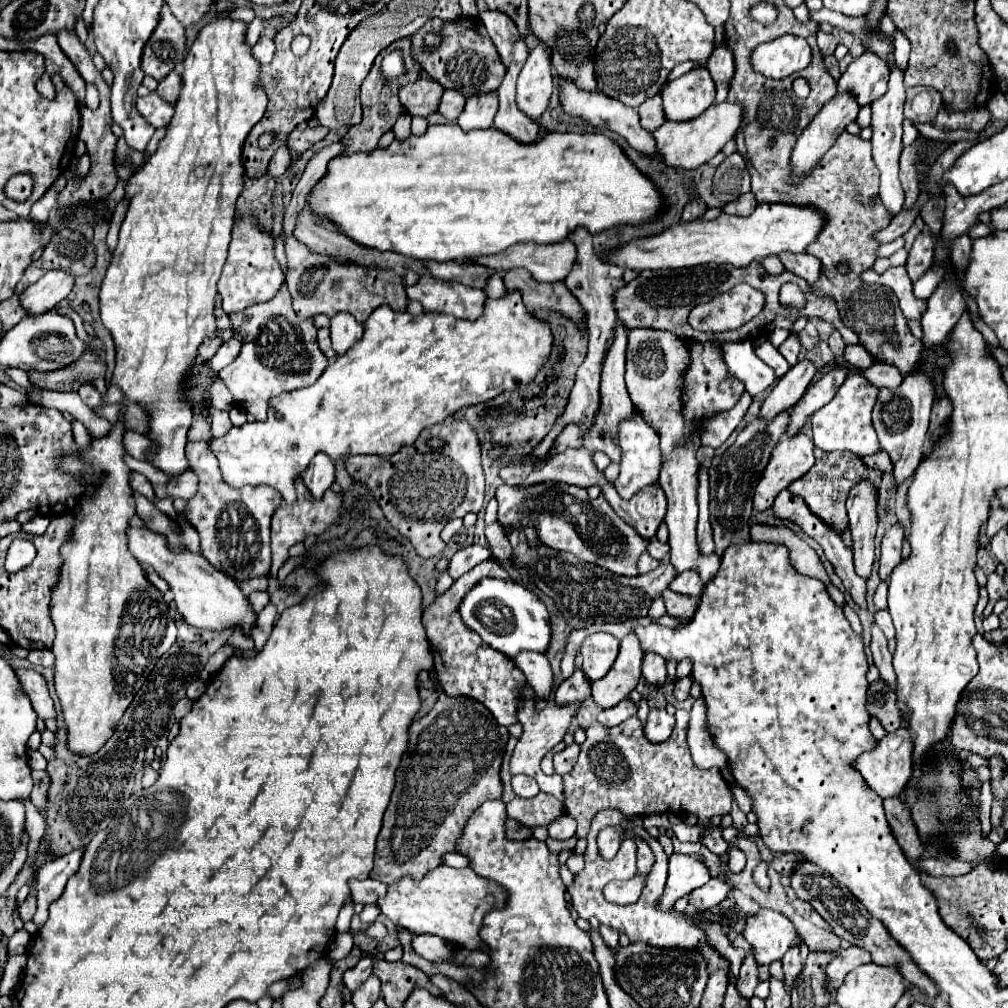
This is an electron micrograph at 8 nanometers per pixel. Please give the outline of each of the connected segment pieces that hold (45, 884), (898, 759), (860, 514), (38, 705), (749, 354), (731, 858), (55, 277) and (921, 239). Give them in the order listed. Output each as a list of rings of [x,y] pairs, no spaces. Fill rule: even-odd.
[[[72,850],[70,854],[46,862],[38,868],[38,874],[34,878],[38,910],[32,920],[36,926],[44,926],[44,922],[48,920],[48,906],[60,898],[68,878],[78,870],[80,860],[82,860],[82,850]]]
[[[898,728],[896,732],[888,732],[882,740],[878,740],[878,744],[872,752],[860,754],[860,758],[856,758],[856,762],[852,766],[862,774],[866,784],[880,798],[900,796],[912,776],[912,734],[906,728]]]
[[[858,482],[848,496],[848,518],[852,534],[854,570],[864,580],[874,564],[874,534],[878,526],[878,490],[870,482]]]
[[[18,668],[16,670],[16,676],[24,688],[24,692],[28,694],[32,706],[34,706],[34,712],[46,720],[46,718],[54,718],[56,712],[54,712],[54,706],[52,706],[52,698],[48,694],[48,688],[46,688],[46,680],[42,674],[34,672],[34,670],[28,670],[28,668]]]
[[[750,340],[724,342],[722,360],[728,376],[740,380],[746,392],[750,392],[752,396],[776,384],[776,374],[772,372],[772,368],[764,366],[764,362],[754,354]]]
[[[736,846],[730,848],[728,850],[728,868],[730,868],[730,872],[734,872],[734,874],[742,872],[744,870],[744,864],[746,864],[744,852],[740,848],[736,848]]]
[[[50,270],[46,272],[36,284],[28,286],[20,296],[20,306],[26,310],[28,316],[40,316],[60,304],[74,286],[72,274],[64,270]]]
[[[920,232],[910,248],[910,258],[906,262],[906,270],[912,278],[912,282],[916,282],[934,262],[934,246],[936,240],[930,232]]]

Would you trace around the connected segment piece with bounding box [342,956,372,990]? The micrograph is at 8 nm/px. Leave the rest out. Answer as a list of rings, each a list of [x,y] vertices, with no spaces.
[[[366,956],[366,958],[362,958],[362,960],[358,962],[356,968],[344,972],[344,974],[342,974],[342,980],[344,980],[344,984],[346,984],[350,990],[356,990],[356,988],[360,986],[360,982],[364,982],[370,974],[372,974],[372,958]]]

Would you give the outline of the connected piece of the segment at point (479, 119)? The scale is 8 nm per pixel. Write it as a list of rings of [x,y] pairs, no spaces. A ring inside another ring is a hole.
[[[496,92],[482,94],[476,98],[468,98],[464,112],[458,116],[458,126],[462,130],[474,130],[474,128],[490,128],[494,122],[498,110]]]

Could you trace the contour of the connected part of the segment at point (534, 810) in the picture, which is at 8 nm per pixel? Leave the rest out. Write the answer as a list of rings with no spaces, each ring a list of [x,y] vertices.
[[[540,792],[536,798],[514,798],[506,804],[508,818],[522,822],[524,826],[548,826],[552,820],[564,814],[564,806],[552,794]]]

